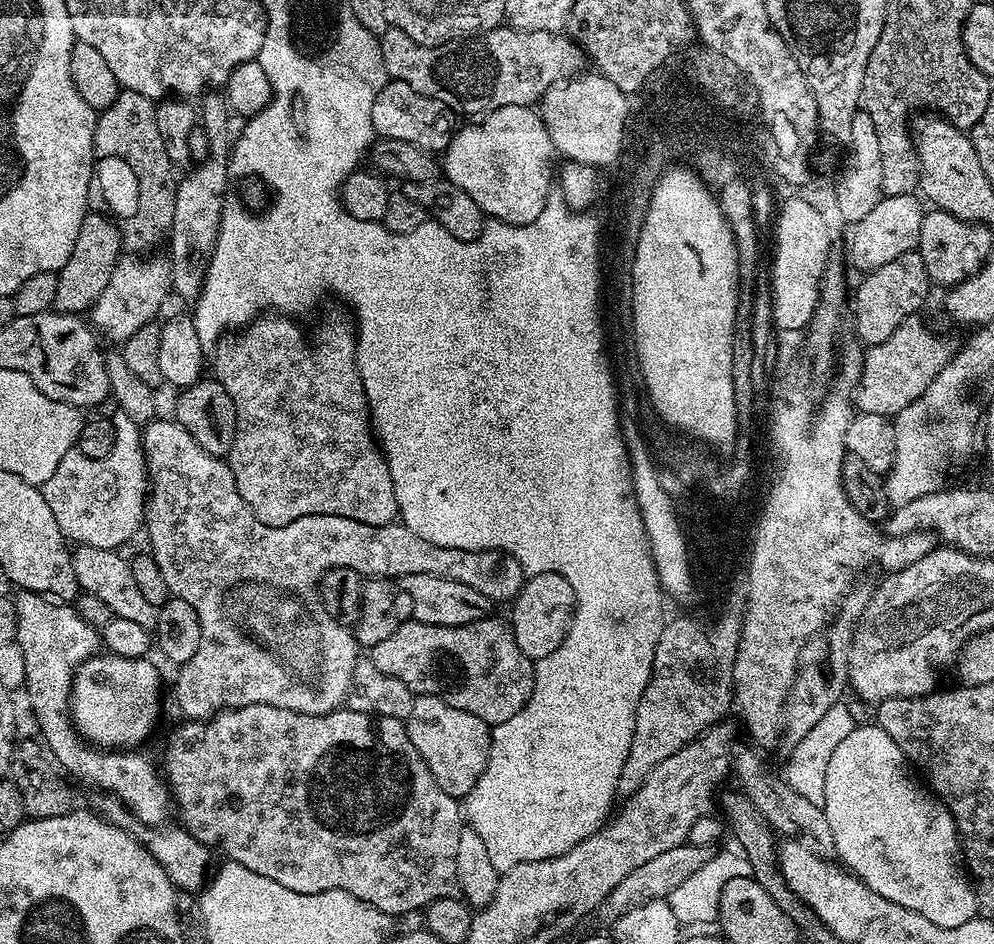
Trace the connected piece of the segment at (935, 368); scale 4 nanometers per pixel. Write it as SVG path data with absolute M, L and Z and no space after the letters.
M908 321L884 343L873 344L865 352L860 368L857 407L883 416L896 416L903 408L923 394L938 374L945 371L954 354L942 337L922 328L918 321Z

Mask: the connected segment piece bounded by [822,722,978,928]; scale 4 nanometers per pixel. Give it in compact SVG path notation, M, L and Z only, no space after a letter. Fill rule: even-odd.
M869 722L865 728L864 725L857 726L850 734L846 734L846 739L834 750L830 762L826 762L826 798L822 805L826 822L830 822L830 834L834 834L836 855L841 861L844 859L846 863L850 864L853 867L850 868L859 876L860 880L882 898L886 898L906 910L922 914L922 918L930 918L930 922L934 922L934 926L939 928L962 926L962 922L977 919L978 905L973 881L962 863L962 841L956 826L956 819L952 817L952 811L948 805L939 796L929 791L923 783L920 785L912 777L911 771L913 772L913 769L906 763L904 751L898 746L898 742L894 742L894 738L890 738L890 734L875 723Z

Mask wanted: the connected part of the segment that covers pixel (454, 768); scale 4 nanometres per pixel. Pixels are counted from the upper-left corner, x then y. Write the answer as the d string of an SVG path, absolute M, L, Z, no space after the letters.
M416 694L404 720L404 729L410 742L414 742L414 750L426 762L434 782L446 794L463 798L474 790L482 770L486 770L488 746L492 741L490 726L482 718L474 718L474 714L466 714L466 710L458 710L437 696Z

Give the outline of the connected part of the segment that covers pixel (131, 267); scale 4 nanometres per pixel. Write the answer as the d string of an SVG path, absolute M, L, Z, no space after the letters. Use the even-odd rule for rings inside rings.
M152 260L149 264L136 262L119 263L112 270L112 276L108 285L102 290L102 294L96 299L90 315L96 319L98 327L102 328L112 340L123 342L130 338L142 326L153 323L164 304L168 292L173 291L172 277L167 263L160 260Z

